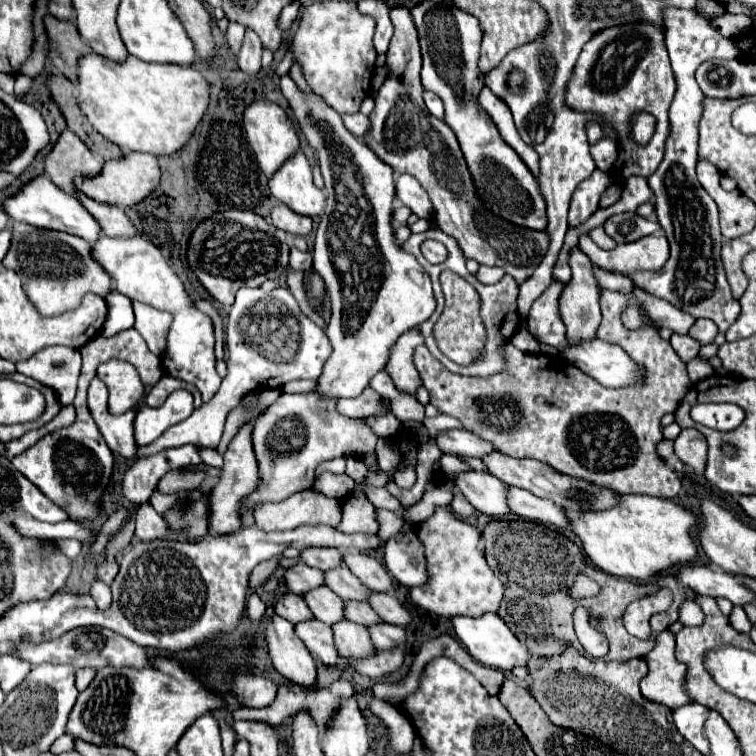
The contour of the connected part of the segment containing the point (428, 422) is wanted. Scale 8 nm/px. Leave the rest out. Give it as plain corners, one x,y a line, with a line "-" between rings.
437,415
437,417
433,417
433,419
425,419
423,421
423,425
427,427
427,431
429,431
429,437
431,439
435,439
439,433
443,433
443,431
451,431
451,429
463,429
463,425
457,421
457,419
453,419
453,417
449,417
449,415

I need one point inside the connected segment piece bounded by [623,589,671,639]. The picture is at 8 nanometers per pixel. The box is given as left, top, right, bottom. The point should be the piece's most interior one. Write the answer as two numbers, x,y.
636,619

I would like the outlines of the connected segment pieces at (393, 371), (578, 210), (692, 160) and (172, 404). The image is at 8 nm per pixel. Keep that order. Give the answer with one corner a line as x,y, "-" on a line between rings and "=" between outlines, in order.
411,329
409,333
403,333
399,337
399,341
391,349
391,357
387,361
385,371
389,373
389,377
393,379
395,387
401,393
415,395
417,389
421,387
421,377
419,377
413,362
414,351
417,345
421,345
421,343
423,343
421,331
419,329
=
595,169
573,193
571,207
569,207
569,229
575,229
584,223
597,209
599,209
599,197
607,189
609,177
607,173
=
665,9
665,41
671,59
671,67
677,77
677,93
669,109
671,121
671,137
667,139
665,159
659,169
649,177
649,187
653,191
653,205
657,213
657,221
663,227
665,235
669,235
671,257
659,271
636,271
631,274
634,284
647,289
659,299
669,301
671,305
691,313
693,317
707,317
717,323
719,333
713,343
725,343
727,327
737,319
741,307
733,299
723,261
721,261
721,231
719,231
719,215
713,199
701,189
695,177
697,165
697,123
701,117
703,91
695,81
695,69
715,55
727,55
727,59
739,59
739,51
735,43
723,35
719,35
707,19
703,19
697,11
685,9
=
187,389
173,391
161,407
153,408
141,404
133,425
137,447
147,447
159,435
163,435
163,431
185,421
191,413
193,413
193,395

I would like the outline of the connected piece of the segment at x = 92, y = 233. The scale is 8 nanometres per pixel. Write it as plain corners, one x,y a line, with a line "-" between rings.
37,177
35,181
27,183
15,197
5,201
3,209
15,221
29,223
29,225
35,225
41,229
65,231
69,235
77,235
77,237
85,239
87,243
95,243
99,237
99,231
101,231
95,217
91,217
89,211
73,195
67,195
57,185
53,185
53,181
49,181
49,177

